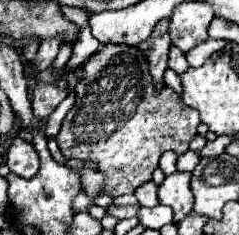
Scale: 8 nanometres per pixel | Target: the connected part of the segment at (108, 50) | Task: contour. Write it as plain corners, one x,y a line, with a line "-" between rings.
106,44
86,60
82,74
86,78
78,82
76,104
64,118
56,142
64,158
92,160
98,166
98,172
104,174
102,194
110,194
112,198
132,194
138,184
152,180
152,172
166,150
174,150
176,154
188,150
200,116
168,86
160,94
154,94
146,56
138,48

